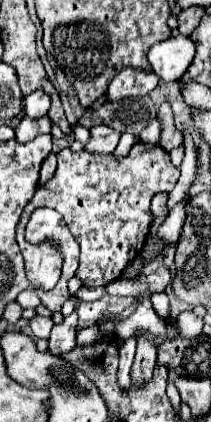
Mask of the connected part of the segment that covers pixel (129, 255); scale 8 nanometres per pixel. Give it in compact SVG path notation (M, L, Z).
M137 141L123 159L87 153L85 149L63 149L57 155L55 177L35 191L17 225L17 243L25 257L27 279L35 289L43 291L53 289L59 281L59 251L49 241L33 245L25 239L26 225L35 209L51 207L65 217L67 227L81 245L77 277L87 287L105 287L119 279L123 269L139 257L153 223L153 213L149 207L151 199L159 193L169 193L175 187L179 175L181 173L171 163L169 153L159 145Z

